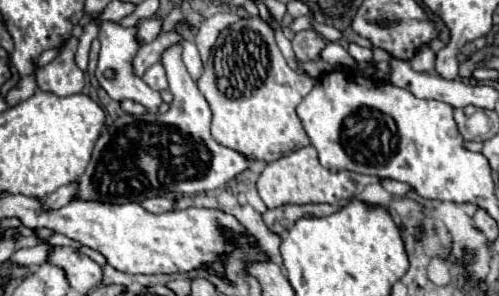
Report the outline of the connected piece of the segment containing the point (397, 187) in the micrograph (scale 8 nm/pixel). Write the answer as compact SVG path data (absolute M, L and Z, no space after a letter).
M383 181L383 187L389 191L389 193L393 193L393 195L407 195L409 191L411 191L411 185L407 185L407 183L399 183L399 181Z

